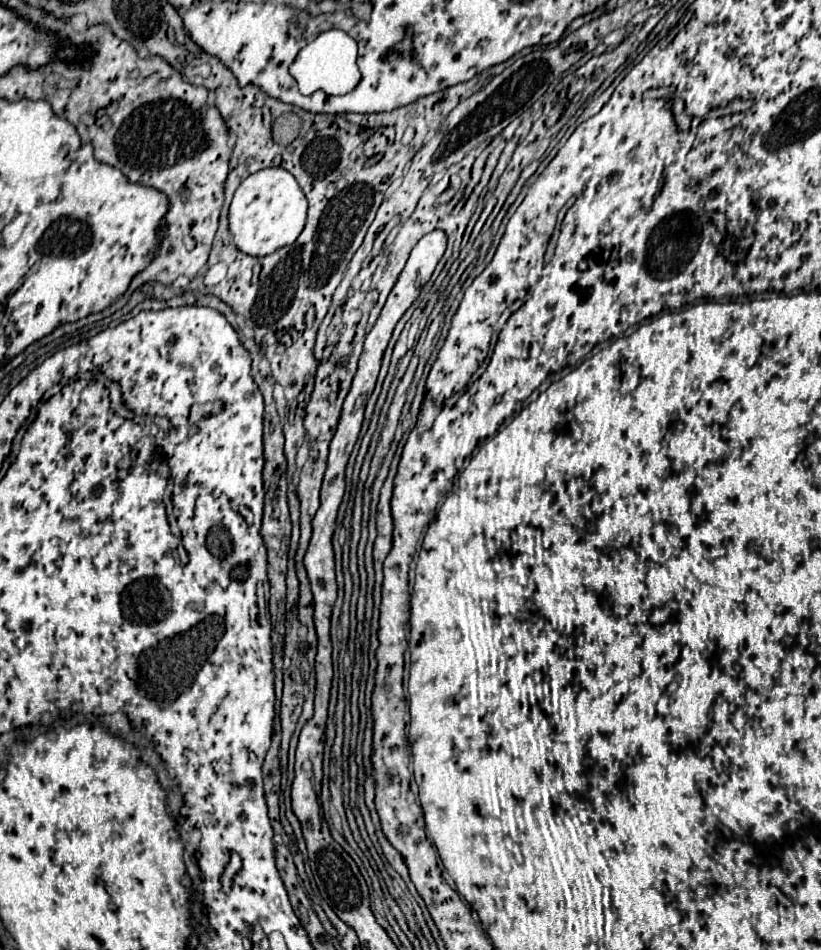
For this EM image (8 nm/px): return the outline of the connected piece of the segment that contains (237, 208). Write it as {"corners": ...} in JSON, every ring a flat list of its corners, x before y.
{"corners":[[271,167,249,175,237,187,229,207,229,231,243,253,265,257,285,245,291,245,303,231,305,217,307,199,295,177,281,167]]}

